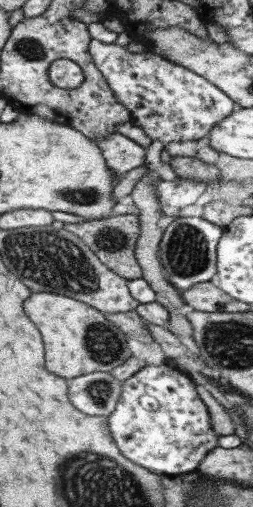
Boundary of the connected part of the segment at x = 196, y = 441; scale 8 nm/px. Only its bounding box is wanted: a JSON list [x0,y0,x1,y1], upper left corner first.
[107,364,218,475]

